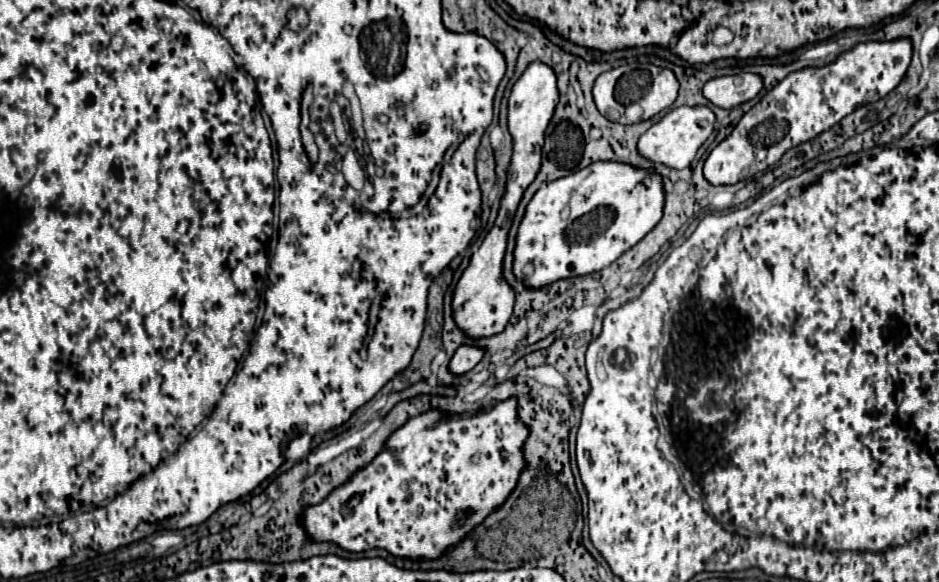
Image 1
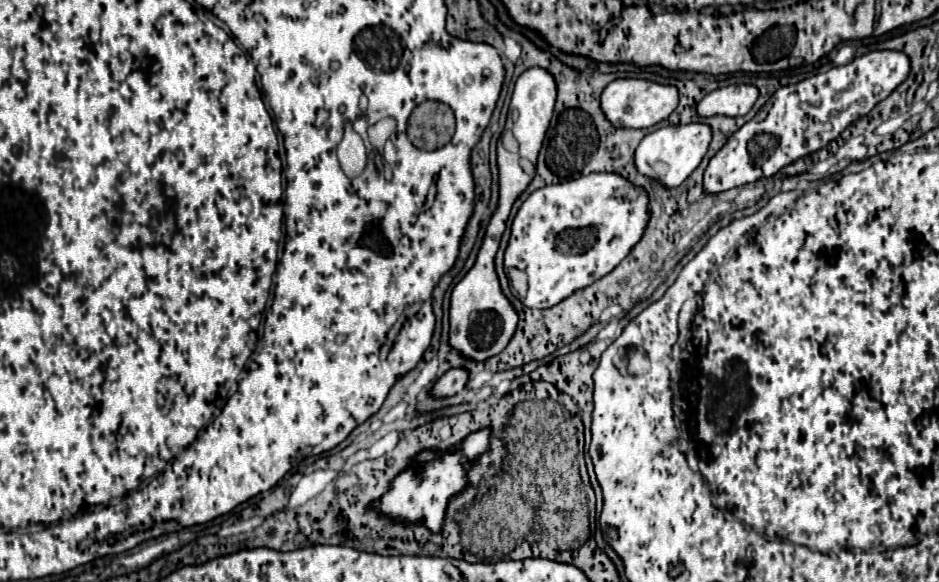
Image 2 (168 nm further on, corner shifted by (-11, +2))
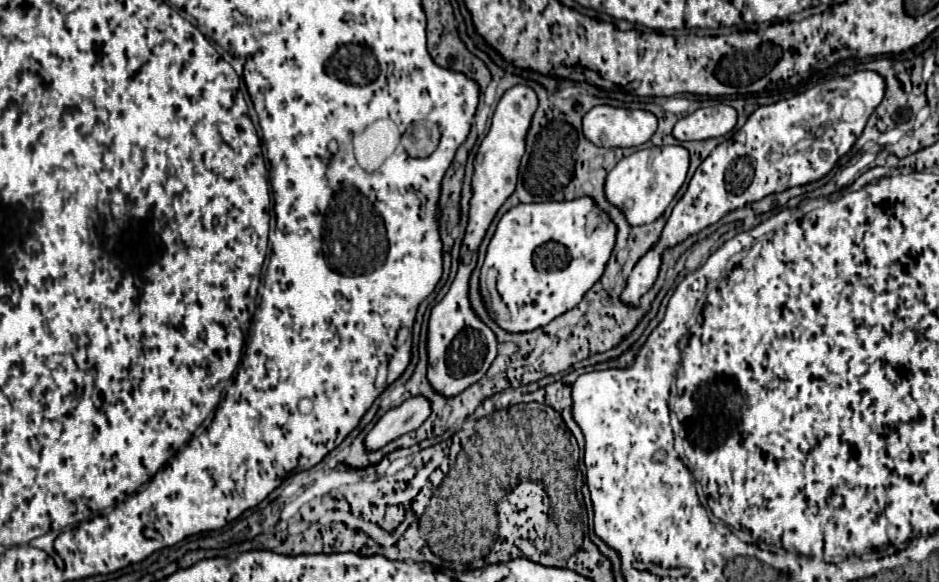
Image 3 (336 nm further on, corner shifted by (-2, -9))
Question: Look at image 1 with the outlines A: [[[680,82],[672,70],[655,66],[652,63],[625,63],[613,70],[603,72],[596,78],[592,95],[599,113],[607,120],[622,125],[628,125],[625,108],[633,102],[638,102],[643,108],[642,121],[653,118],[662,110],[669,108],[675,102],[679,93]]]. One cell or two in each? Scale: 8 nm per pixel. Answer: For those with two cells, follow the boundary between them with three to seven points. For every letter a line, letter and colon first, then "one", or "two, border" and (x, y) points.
A: one

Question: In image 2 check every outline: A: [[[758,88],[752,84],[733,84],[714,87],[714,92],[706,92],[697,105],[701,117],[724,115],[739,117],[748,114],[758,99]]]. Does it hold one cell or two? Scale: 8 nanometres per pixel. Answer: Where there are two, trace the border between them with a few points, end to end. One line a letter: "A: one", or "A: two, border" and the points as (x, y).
A: one

